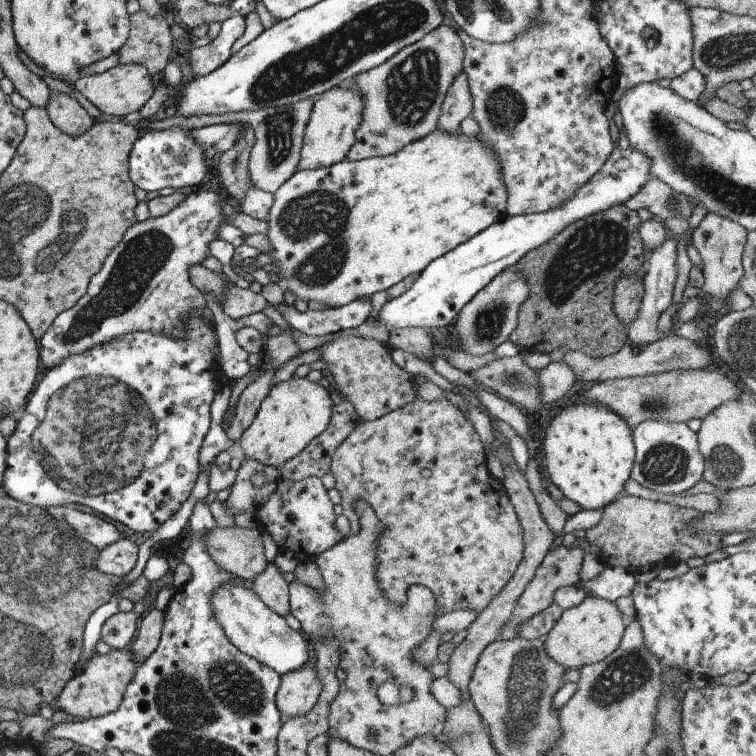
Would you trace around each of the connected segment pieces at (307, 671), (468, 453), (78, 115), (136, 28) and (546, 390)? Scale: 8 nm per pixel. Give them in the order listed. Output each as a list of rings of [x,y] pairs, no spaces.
[[[312,658],[299,670],[282,676],[275,704],[283,720],[308,715],[318,701],[322,684]]]
[[[417,396],[413,402],[407,403],[400,409],[394,409],[378,419],[362,420],[336,448],[331,459],[331,472],[336,481],[335,490],[341,495],[343,514],[350,521],[351,534],[357,535],[361,528],[359,515],[355,510],[355,505],[359,501],[365,501],[374,510],[376,517],[385,525],[385,532],[380,536],[377,547],[377,584],[388,601],[403,604],[407,600],[408,590],[412,586],[425,585],[436,598],[439,614],[465,609],[473,609],[479,614],[508,585],[523,560],[525,550],[523,529],[514,506],[506,495],[503,482],[494,478],[489,472],[485,449],[472,422],[461,414],[460,410],[453,406],[447,398],[440,401],[424,401]]]
[[[51,90],[51,98],[45,110],[54,126],[72,137],[85,134],[94,124],[93,118],[76,99],[65,94],[57,94],[53,90]]]
[[[142,10],[129,18],[130,36],[118,50],[118,63],[144,66],[152,79],[159,79],[172,54],[170,25],[161,14],[148,15]]]
[[[565,361],[551,363],[545,370],[538,370],[538,377],[541,399],[545,404],[564,398],[577,382],[576,374]]]

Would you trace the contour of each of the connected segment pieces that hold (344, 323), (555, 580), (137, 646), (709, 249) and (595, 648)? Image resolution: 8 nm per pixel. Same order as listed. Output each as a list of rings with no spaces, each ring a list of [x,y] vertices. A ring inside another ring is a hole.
[[[361,299],[342,307],[306,312],[298,312],[294,307],[286,308],[283,303],[275,309],[286,318],[292,329],[310,336],[328,336],[366,323],[372,312],[372,302],[370,299]]]
[[[561,545],[555,550],[549,551],[547,556],[542,560],[540,567],[535,571],[532,581],[517,599],[511,620],[501,627],[498,640],[516,639],[519,637],[519,629],[526,622],[529,622],[536,614],[539,614],[542,610],[549,608],[553,604],[553,597],[557,589],[574,585],[579,580],[583,559],[583,551],[573,546],[566,548]]]
[[[156,608],[140,622],[138,636],[136,636],[136,640],[134,640],[130,650],[137,664],[144,662],[154,653],[161,640],[161,630],[164,624],[165,612],[156,610]]]
[[[708,213],[700,226],[694,230],[691,243],[702,257],[701,270],[704,274],[704,284],[701,289],[712,300],[728,302],[732,292],[741,286],[745,274],[742,256],[747,242],[747,234],[748,232],[736,222],[722,216],[718,217],[713,213]]]
[[[586,597],[579,606],[564,611],[554,628],[543,638],[545,652],[566,670],[581,670],[584,666],[597,664],[620,645],[628,622],[622,616],[615,603],[599,597]]]

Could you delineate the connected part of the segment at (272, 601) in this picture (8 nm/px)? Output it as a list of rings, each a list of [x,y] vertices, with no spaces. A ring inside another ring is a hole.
[[[269,562],[265,572],[256,576],[253,582],[253,592],[268,606],[268,609],[282,617],[291,613],[289,584],[274,563]]]

